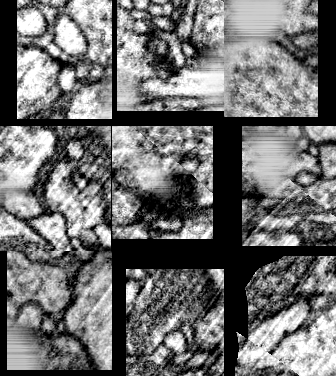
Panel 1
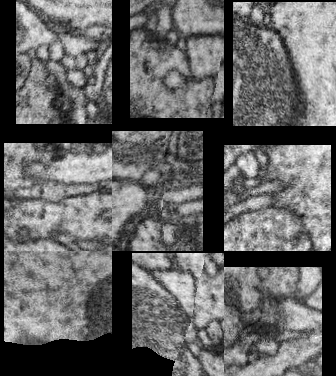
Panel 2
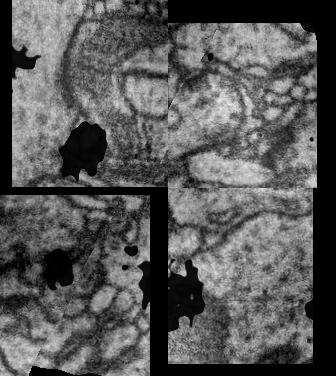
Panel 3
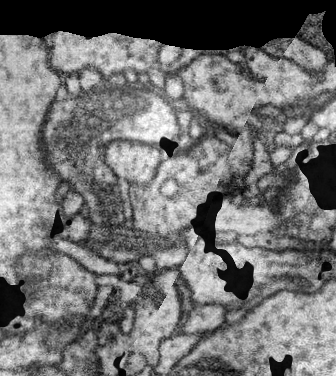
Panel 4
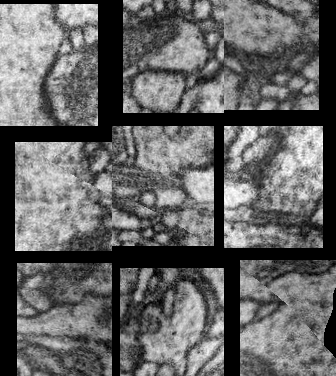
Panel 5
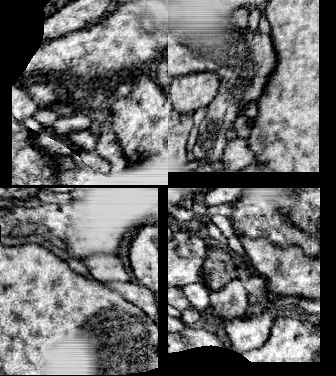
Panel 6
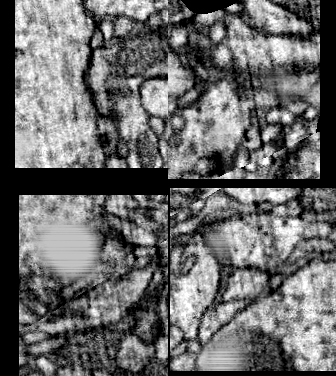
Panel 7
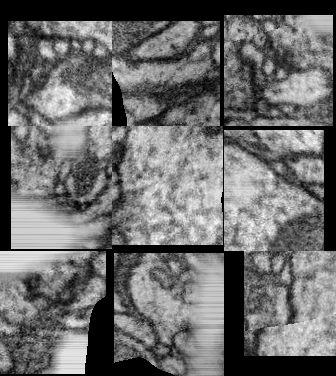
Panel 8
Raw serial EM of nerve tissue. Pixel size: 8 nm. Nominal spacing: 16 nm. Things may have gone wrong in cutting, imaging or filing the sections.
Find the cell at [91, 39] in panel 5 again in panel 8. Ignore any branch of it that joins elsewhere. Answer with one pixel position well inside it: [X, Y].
[261, 261]

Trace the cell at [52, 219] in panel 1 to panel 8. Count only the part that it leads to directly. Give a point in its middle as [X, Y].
[140, 329]

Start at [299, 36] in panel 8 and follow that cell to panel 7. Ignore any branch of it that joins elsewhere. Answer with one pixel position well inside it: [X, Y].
[213, 129]

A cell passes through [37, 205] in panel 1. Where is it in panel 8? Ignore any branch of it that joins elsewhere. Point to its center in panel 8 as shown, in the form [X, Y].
[315, 171]

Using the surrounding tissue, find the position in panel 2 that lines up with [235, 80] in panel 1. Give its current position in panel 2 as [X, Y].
[17, 251]

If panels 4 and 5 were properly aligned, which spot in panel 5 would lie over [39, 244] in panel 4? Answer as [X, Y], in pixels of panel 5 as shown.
[88, 225]

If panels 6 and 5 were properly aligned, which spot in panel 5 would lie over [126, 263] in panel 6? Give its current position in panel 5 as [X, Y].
[211, 316]

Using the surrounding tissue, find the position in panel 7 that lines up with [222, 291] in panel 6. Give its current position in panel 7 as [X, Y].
[141, 344]

